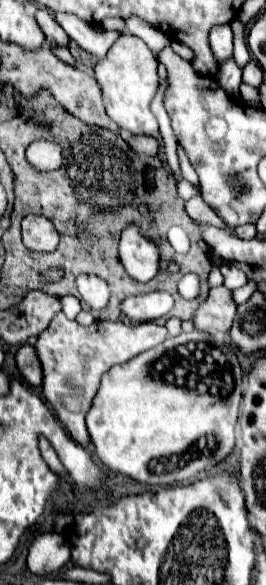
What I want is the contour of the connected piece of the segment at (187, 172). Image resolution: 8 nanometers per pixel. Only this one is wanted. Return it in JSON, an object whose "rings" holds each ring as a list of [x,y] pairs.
{"rings":[[[178,146],[178,156],[180,156],[180,166],[182,166],[182,178],[186,178],[188,182],[192,182],[196,188],[200,188],[198,176],[196,176],[196,172],[194,172],[192,164],[188,162],[188,158],[186,158],[186,154],[182,152],[182,148],[180,148],[180,146]]]}

